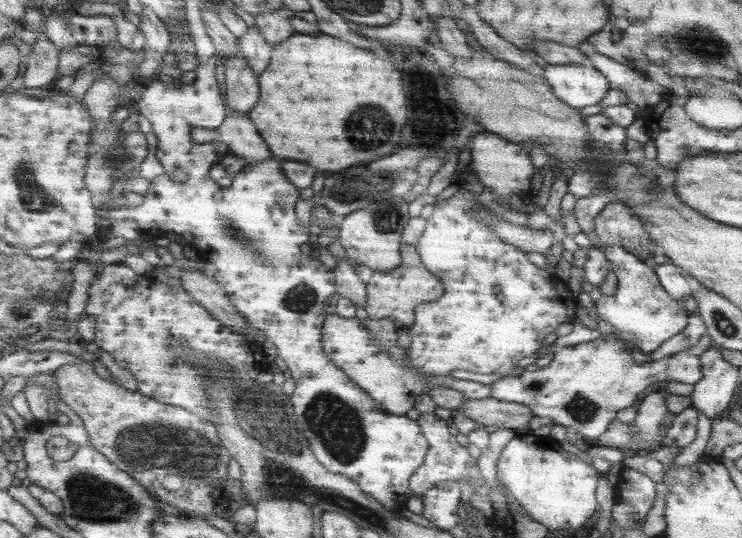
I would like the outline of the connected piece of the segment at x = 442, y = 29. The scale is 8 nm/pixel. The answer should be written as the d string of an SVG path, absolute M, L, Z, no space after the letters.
M439 16L439 38L443 42L443 50L449 52L455 60L465 60L471 62L475 52L471 50L467 36L463 30L459 30L455 18L451 16Z

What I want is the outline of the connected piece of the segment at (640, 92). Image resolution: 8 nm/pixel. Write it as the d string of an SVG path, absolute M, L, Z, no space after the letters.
M583 42L579 48L587 56L589 64L593 68L601 70L611 80L611 86L619 88L627 96L627 100L633 102L637 108L645 110L647 106L655 106L655 104L661 102L663 88L659 84L651 82L645 74L639 74L629 66L619 66L615 60L607 58L605 54L601 54L589 42Z

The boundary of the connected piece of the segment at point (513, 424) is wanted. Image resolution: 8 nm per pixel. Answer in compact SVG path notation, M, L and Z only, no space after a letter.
M485 398L485 400L467 400L463 404L463 408L459 408L457 412L453 412L453 416L463 416L479 426L485 428L509 428L509 430L523 430L525 426L529 426L533 412L521 404L513 404L513 402L501 402L495 398Z

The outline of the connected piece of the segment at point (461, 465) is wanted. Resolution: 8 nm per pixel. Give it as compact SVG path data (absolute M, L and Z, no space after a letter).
M423 414L419 420L419 426L423 428L423 434L427 436L429 444L431 444L431 450L425 458L425 464L417 470L415 478L411 478L411 490L415 496L423 498L427 492L431 492L433 488L441 486L443 482L465 482L467 486L471 486L473 490L473 496L479 496L479 498L487 498L491 504L495 504L491 500L491 494L493 494L493 488L491 484L485 482L485 478L481 476L481 466L479 466L479 458L473 458L469 454L469 450L457 442L457 438L451 434L451 420L439 420L435 414Z

